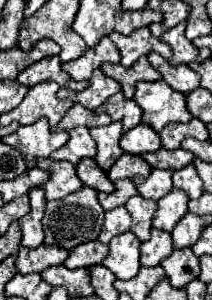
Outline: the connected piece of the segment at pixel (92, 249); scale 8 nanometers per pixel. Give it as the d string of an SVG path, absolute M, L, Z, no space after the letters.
M93 240L93 242L85 242L81 246L75 246L67 260L63 262L67 268L75 270L75 268L89 268L89 266L95 266L95 264L101 264L105 260L105 254L107 254L107 246L101 244L99 240Z

